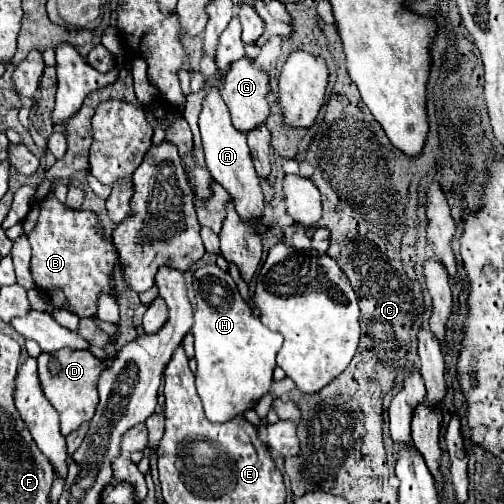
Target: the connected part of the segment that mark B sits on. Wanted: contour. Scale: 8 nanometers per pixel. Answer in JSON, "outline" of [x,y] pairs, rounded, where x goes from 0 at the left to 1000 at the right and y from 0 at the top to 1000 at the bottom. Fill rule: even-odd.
{"outline":[[[107,387],[83,403],[83,419],[71,450],[56,462],[63,490],[63,550],[79,581],[99,585],[107,569],[119,569],[135,593],[139,617],[155,629],[190,625],[190,589],[210,577],[230,585],[214,550],[234,522],[230,490],[194,458],[194,435],[183,419],[151,419],[123,407]]]}

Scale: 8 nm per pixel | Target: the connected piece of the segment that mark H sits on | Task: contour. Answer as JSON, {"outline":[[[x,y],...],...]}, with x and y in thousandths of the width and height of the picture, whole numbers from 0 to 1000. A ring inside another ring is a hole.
{"outline":[[[429,522],[405,526],[381,542],[389,577],[385,617],[385,688],[389,688],[389,772],[417,835],[452,835],[480,823],[520,784],[532,780],[548,700],[560,688],[560,665],[528,653],[504,629],[492,597],[472,581],[464,554]]]}

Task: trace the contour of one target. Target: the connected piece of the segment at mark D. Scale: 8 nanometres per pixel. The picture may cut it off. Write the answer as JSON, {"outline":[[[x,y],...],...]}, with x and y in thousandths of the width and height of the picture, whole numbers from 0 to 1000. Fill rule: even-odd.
{"outline":[[[119,692],[107,700],[83,700],[75,708],[75,748],[83,760],[87,784],[119,819],[123,863],[143,859],[147,851],[155,851],[155,843],[183,831],[190,804],[194,804],[190,760],[194,760],[202,732],[210,732],[210,724],[198,712],[190,712],[179,696]]]}

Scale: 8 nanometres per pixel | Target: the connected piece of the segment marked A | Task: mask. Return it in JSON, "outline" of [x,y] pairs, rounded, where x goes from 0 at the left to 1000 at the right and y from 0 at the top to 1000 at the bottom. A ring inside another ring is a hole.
{"outline":[[[401,105],[397,117],[397,145],[405,149],[405,204],[401,204],[401,220],[397,220],[397,236],[393,236],[393,252],[397,252],[397,268],[401,268],[401,292],[405,292],[405,312],[409,312],[409,331],[421,347],[425,359],[433,359],[464,395],[468,419],[476,431],[500,431],[504,446],[512,442],[516,427],[520,427],[520,411],[524,411],[524,387],[516,379],[512,367],[512,347],[504,339],[500,327],[500,312],[488,288],[488,268],[472,264],[472,256],[464,256],[460,240],[456,240],[456,224],[448,204],[440,200],[433,173],[421,165],[429,153],[429,125],[425,113],[417,113],[413,105]]]}

